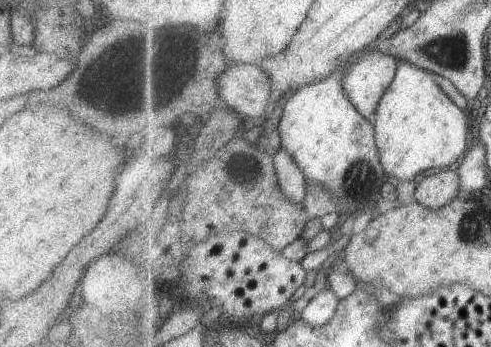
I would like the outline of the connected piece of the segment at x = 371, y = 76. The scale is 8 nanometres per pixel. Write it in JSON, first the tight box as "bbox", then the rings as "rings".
{"bbox":[344,50,399,122],"rings":[[[378,50],[364,52],[344,70],[347,71],[344,76],[346,93],[360,113],[374,122],[382,96],[399,70],[397,59]]]}

